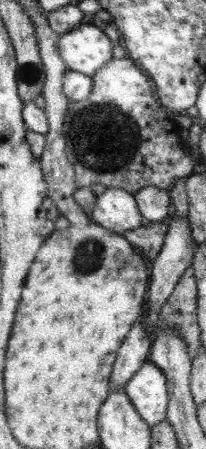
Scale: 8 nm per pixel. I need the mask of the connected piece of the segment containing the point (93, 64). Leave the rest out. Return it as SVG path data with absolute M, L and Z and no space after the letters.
M80 24L58 37L58 51L69 71L93 76L113 58L114 44L96 25Z

